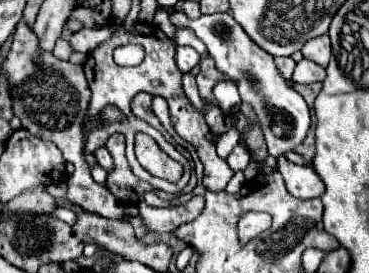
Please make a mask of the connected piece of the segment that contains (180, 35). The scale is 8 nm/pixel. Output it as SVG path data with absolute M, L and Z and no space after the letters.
M179 29L179 31L177 31L177 43L179 43L179 45L189 45L189 47L197 49L201 55L207 51L205 43L203 43L201 39L197 39L197 37L193 35L193 31L189 31L189 29Z

